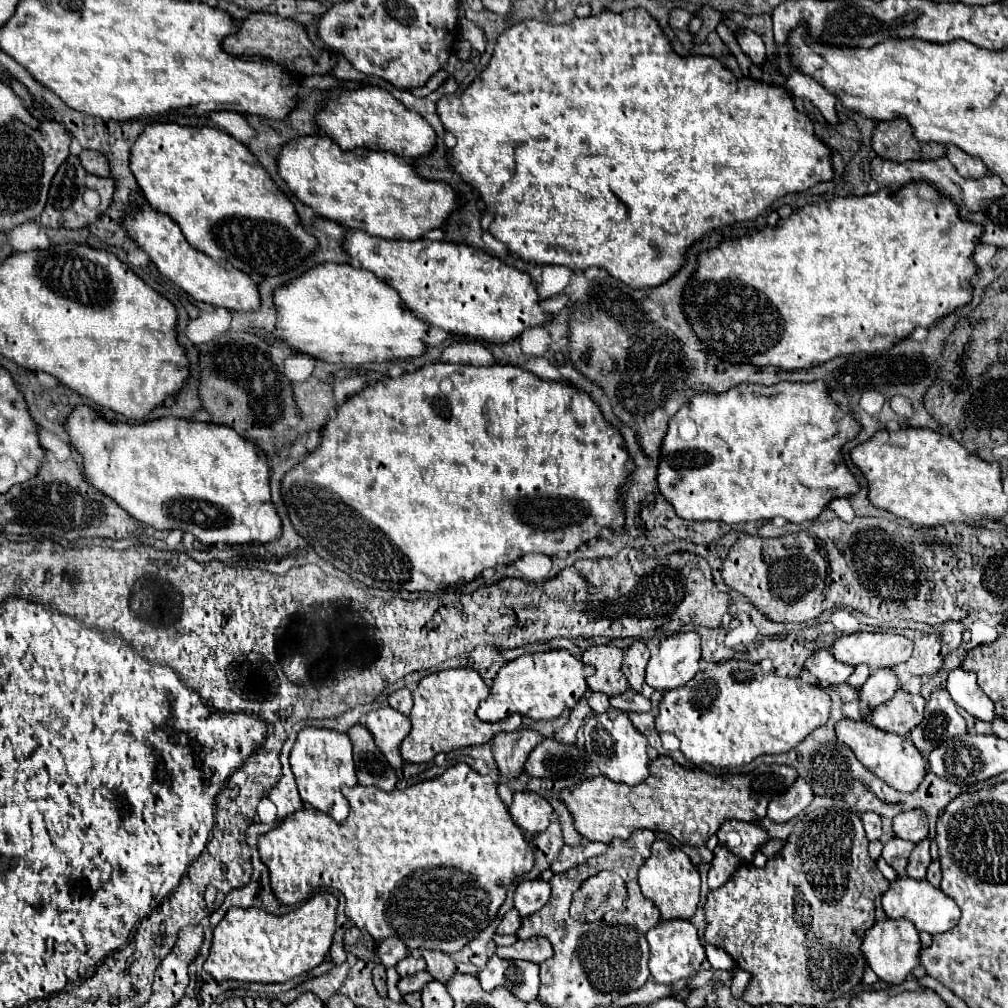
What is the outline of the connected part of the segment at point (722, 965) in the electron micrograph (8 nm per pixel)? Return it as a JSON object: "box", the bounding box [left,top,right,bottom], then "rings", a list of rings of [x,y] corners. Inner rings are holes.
{"box":[705,945,735,971],"rings":[[[705,945],[705,951],[707,951],[707,959],[709,959],[713,969],[727,969],[727,971],[731,971],[735,967],[735,961],[723,949],[719,949],[715,945]]]}

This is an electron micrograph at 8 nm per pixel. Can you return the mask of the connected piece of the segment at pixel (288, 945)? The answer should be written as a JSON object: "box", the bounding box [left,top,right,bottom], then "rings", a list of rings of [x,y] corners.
{"box":[205,893,339,981],"rings":[[[331,893],[313,895],[303,907],[287,915],[271,915],[261,909],[229,909],[213,931],[213,945],[205,971],[217,981],[237,979],[293,979],[321,965],[329,953],[339,901]]]}

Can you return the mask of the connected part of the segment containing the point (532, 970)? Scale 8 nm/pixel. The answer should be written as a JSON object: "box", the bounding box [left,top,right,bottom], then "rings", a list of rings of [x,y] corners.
{"box":[479,955,539,1003],"rings":[[[493,955],[487,967],[479,973],[479,979],[485,991],[503,985],[519,999],[529,1003],[539,991],[539,965],[531,961],[509,961]]]}

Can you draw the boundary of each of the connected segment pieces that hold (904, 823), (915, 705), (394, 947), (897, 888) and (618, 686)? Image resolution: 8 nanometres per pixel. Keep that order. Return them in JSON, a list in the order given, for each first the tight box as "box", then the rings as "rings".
[{"box":[893,811,929,843],"rings":[[[905,811],[893,819],[893,831],[897,837],[919,843],[929,835],[929,819],[925,811]]]},{"box":[871,689,925,735],"rings":[[[899,689],[891,701],[873,711],[871,723],[889,733],[909,735],[909,731],[923,721],[923,707],[925,699],[921,695]]]},{"box":[377,937,409,967],"rings":[[[389,937],[385,941],[377,941],[377,955],[381,959],[381,963],[387,967],[387,963],[399,963],[401,959],[405,959],[409,955],[409,949],[405,947],[405,943],[399,937]]]},{"box":[881,877,961,935],"rings":[[[911,877],[895,879],[889,887],[889,891],[883,895],[881,903],[883,903],[883,909],[889,919],[909,919],[919,931],[927,931],[931,935],[949,931],[961,919],[961,911],[959,911],[957,903],[949,895],[945,895],[941,889],[931,887],[931,883],[927,883],[927,879],[923,879],[923,881],[915,881]]]},{"box":[581,645,627,697],"rings":[[[601,645],[601,647],[591,647],[583,653],[581,661],[585,665],[593,665],[595,673],[587,679],[587,685],[591,691],[601,691],[607,697],[621,695],[627,691],[627,679],[621,673],[621,661],[623,661],[623,651],[611,645]]]}]

